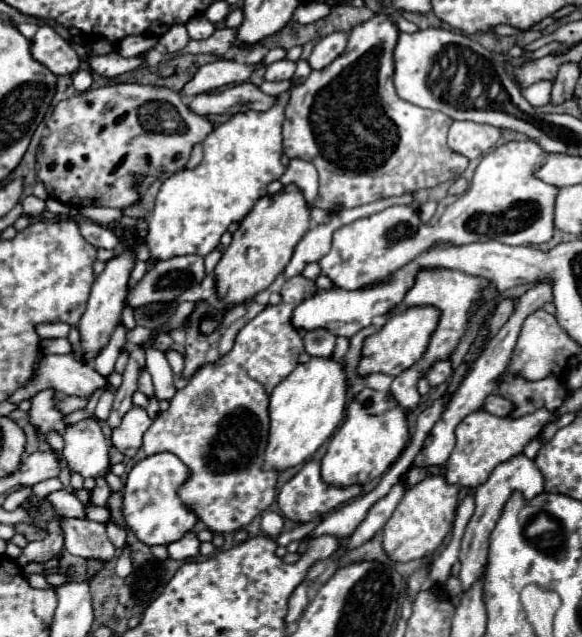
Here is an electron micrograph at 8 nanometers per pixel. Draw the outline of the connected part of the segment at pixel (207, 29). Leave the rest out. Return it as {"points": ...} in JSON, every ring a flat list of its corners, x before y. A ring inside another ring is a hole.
{"points":[[206,16,192,18,192,22,188,22,186,28,188,28,190,38,194,38,194,40,204,40,204,38,208,38,216,30,216,26]]}

